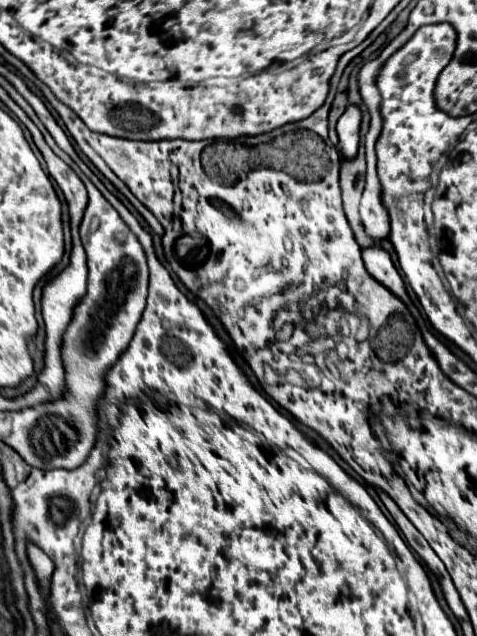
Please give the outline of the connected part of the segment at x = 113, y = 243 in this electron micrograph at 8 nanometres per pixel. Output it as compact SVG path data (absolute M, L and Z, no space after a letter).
M78 166L76 174L86 184L90 196L80 226L82 244L88 254L88 294L76 306L64 336L66 394L62 400L46 404L46 412L50 410L46 438L56 438L56 450L62 450L64 470L78 468L96 442L96 402L104 394L104 372L130 344L148 296L148 264L138 238Z

